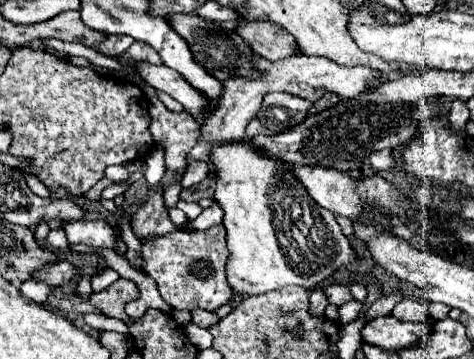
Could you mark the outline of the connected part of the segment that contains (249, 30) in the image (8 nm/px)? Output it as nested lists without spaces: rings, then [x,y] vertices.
[[[239,22],[233,32],[237,36],[241,36],[245,40],[245,44],[255,54],[269,58],[271,62],[299,54],[293,38],[289,38],[289,34],[283,34],[283,30],[275,24],[269,24],[269,22],[257,22],[257,24],[255,22]]]

